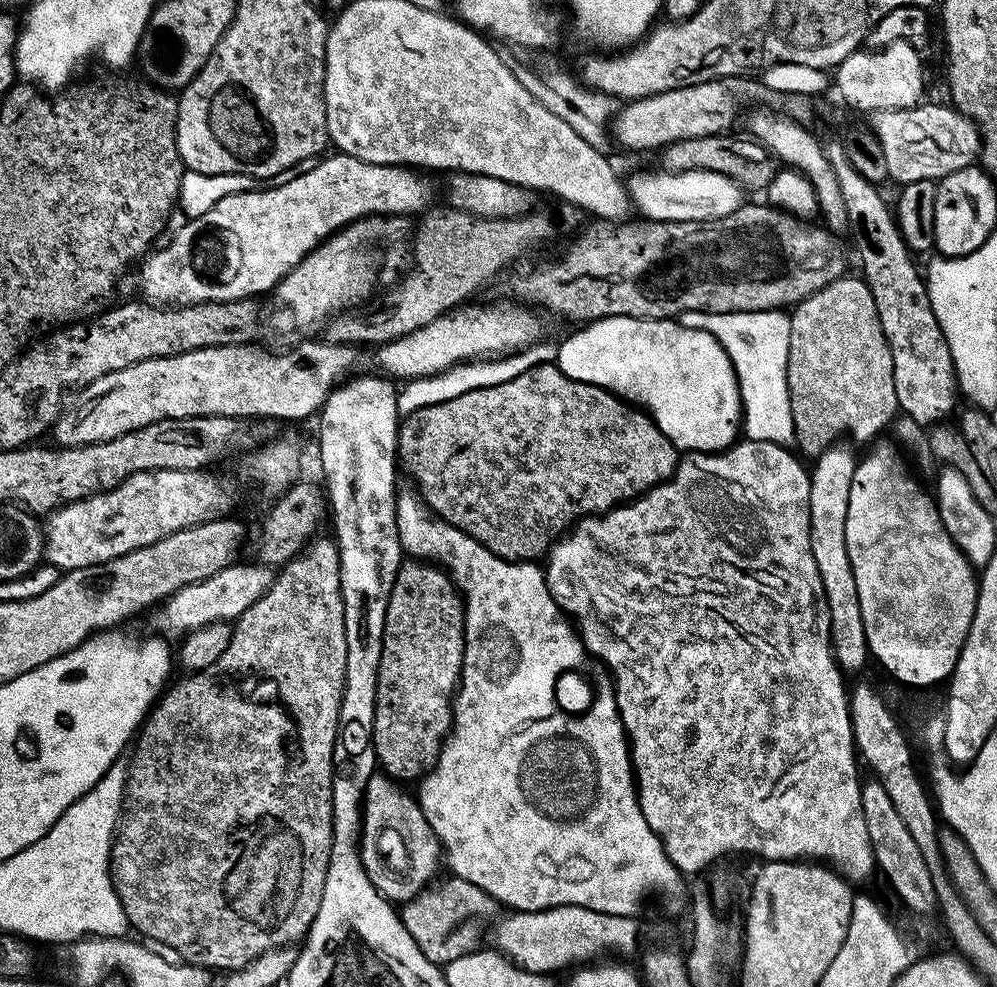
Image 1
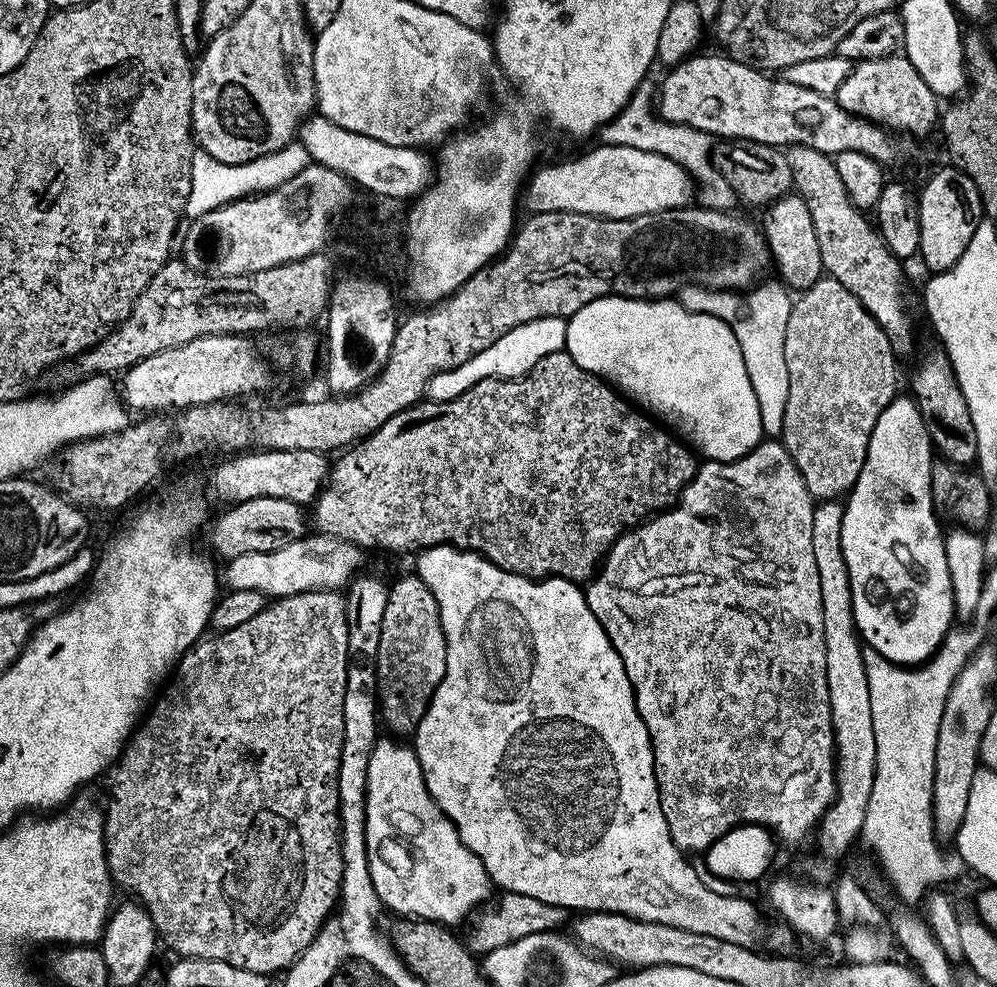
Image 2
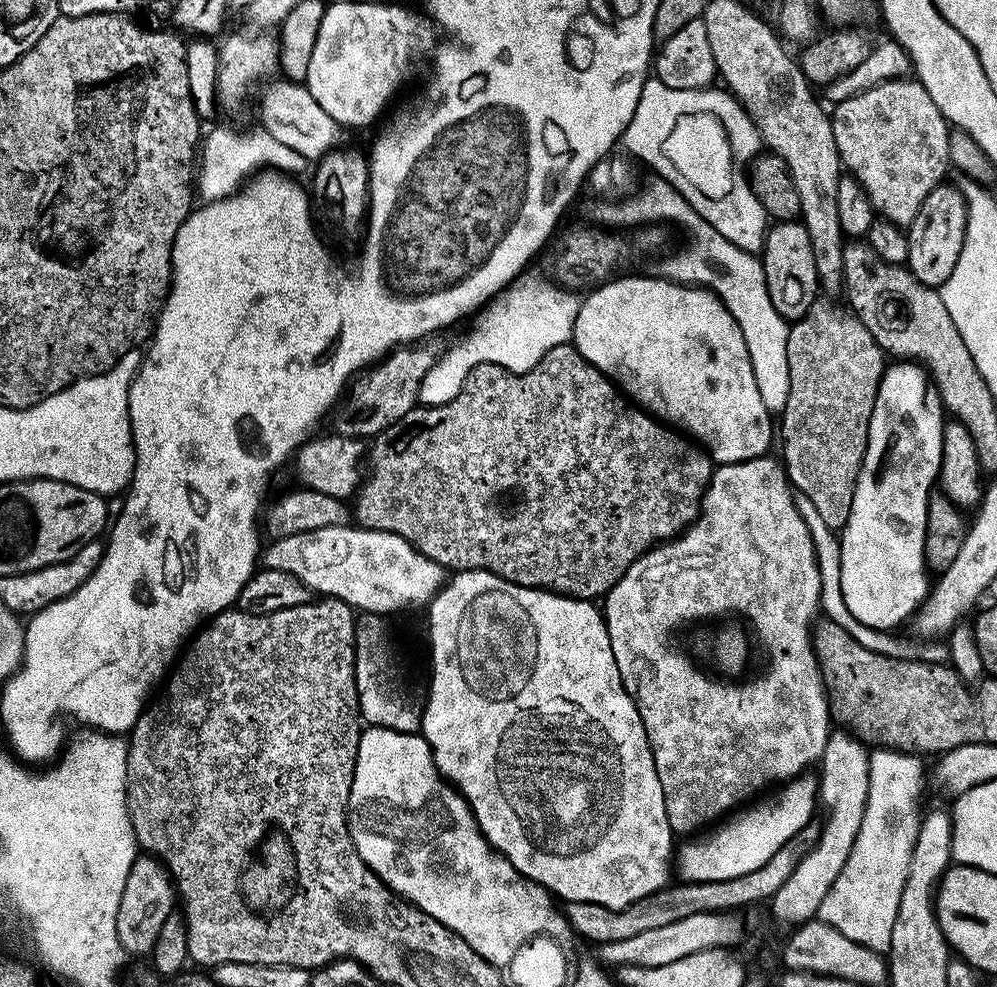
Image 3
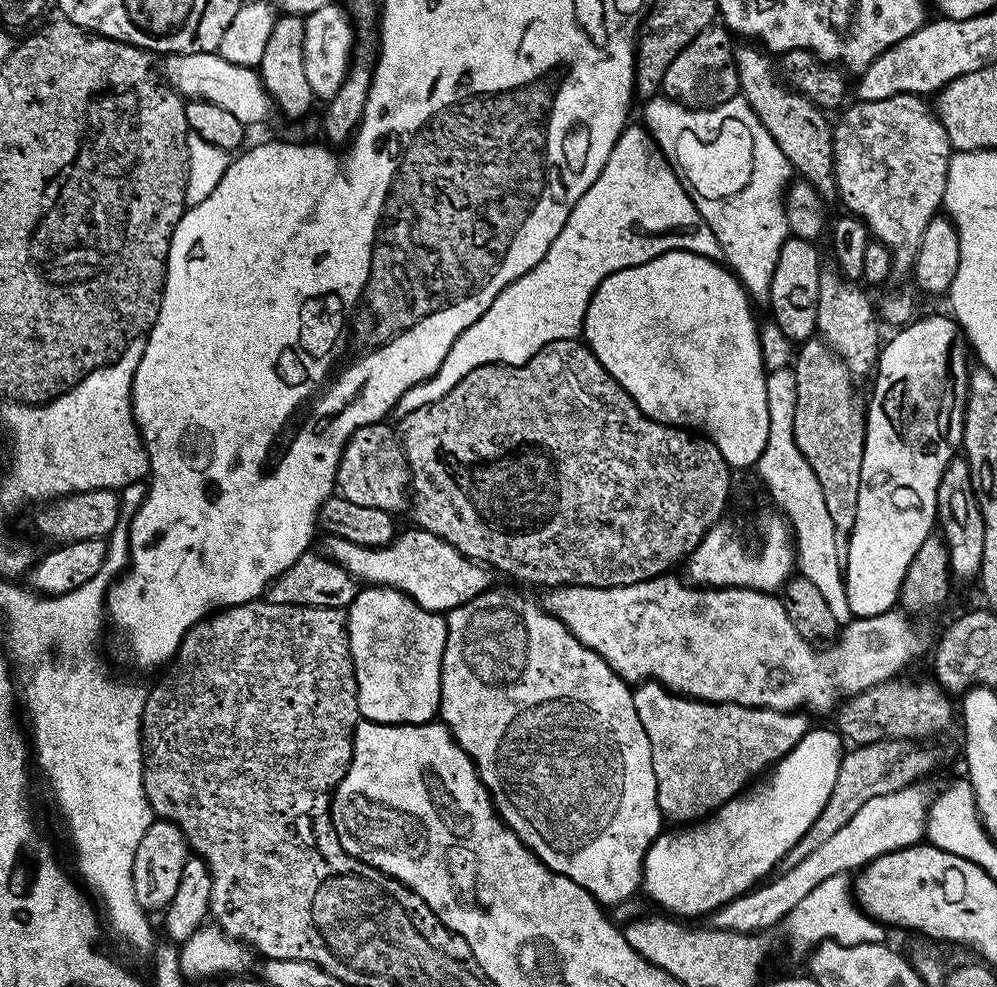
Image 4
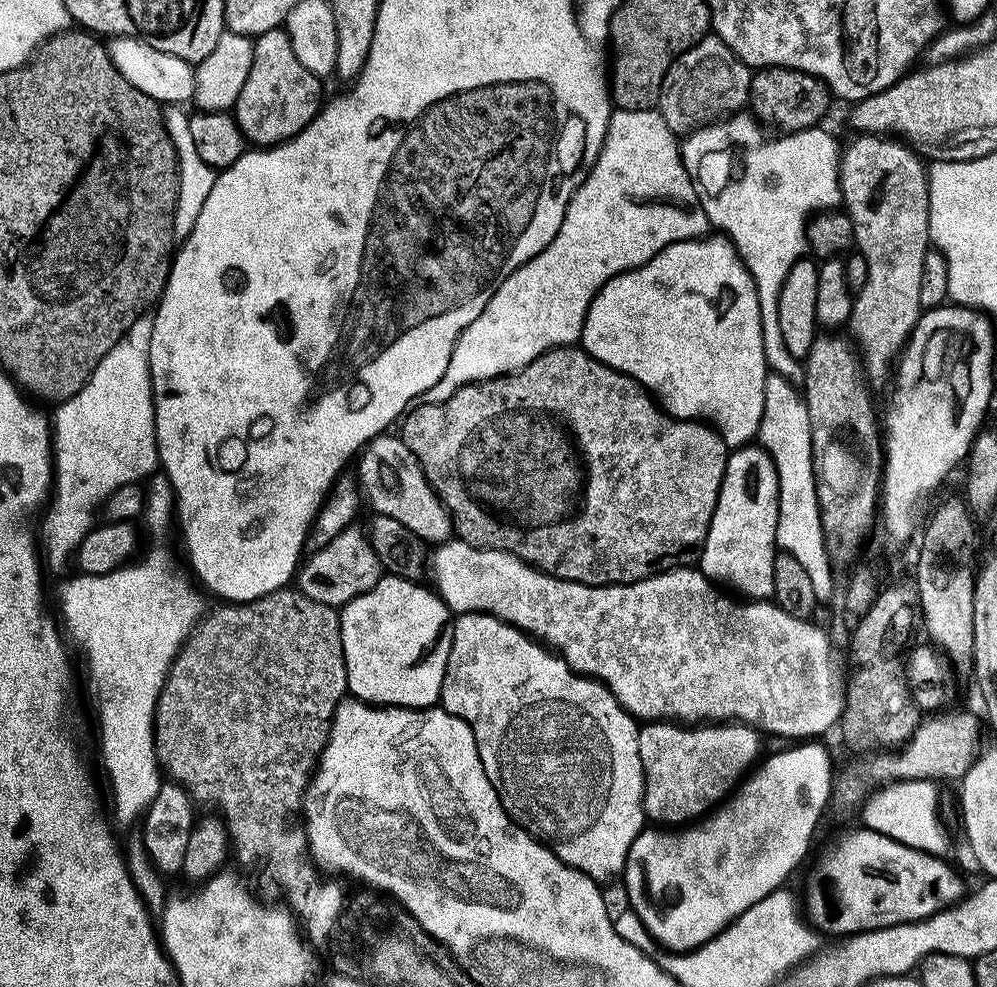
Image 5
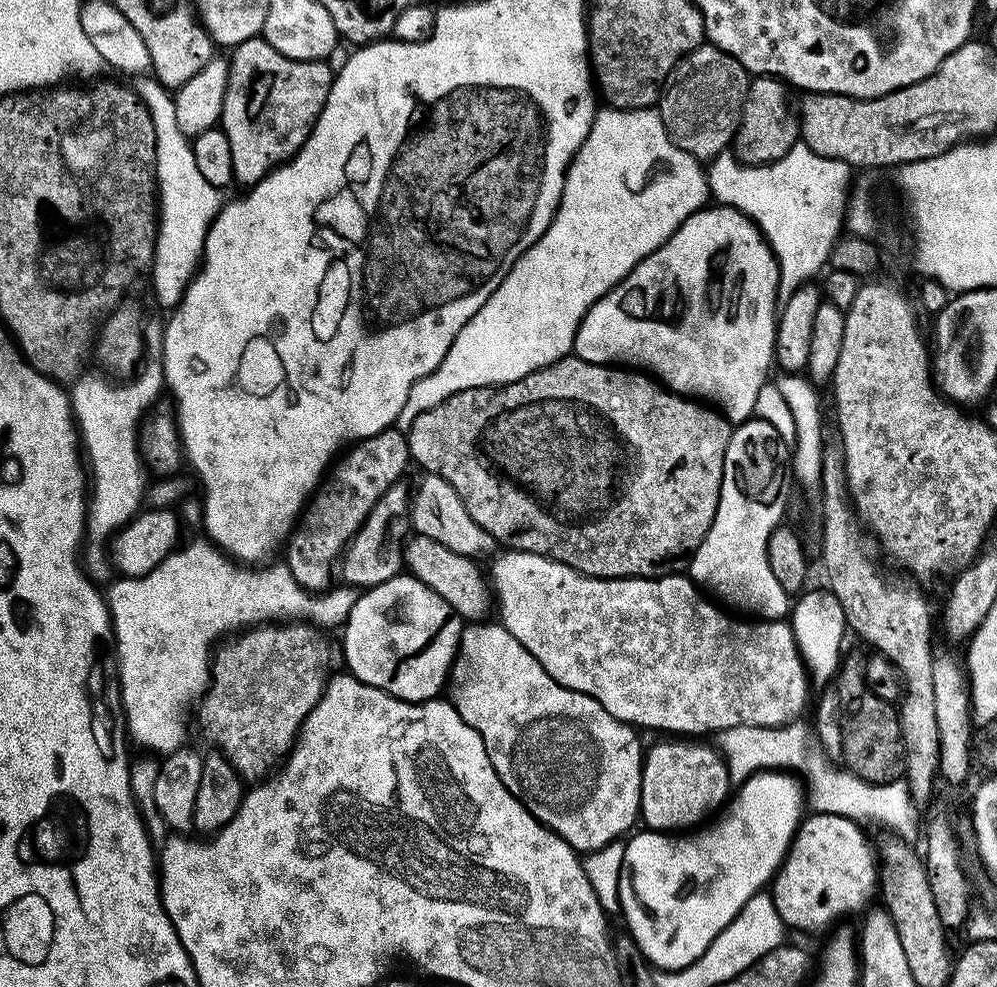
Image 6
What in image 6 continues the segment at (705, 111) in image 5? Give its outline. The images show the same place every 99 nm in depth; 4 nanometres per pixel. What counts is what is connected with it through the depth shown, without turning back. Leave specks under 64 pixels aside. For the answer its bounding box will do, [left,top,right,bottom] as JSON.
[658,42,750,162]

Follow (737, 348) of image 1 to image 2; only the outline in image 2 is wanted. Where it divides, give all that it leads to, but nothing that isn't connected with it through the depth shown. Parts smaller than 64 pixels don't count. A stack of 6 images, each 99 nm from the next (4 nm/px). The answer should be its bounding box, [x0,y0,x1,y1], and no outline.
[699,282,794,438]

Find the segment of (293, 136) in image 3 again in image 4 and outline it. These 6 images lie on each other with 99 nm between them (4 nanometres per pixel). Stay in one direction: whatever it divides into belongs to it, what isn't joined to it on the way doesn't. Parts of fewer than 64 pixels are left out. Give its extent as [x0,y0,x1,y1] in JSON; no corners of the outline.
[163,52,270,126]

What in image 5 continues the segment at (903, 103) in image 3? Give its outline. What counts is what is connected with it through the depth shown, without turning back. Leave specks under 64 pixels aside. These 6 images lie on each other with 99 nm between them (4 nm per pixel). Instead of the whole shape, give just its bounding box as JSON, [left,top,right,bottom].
[840,134,930,380]

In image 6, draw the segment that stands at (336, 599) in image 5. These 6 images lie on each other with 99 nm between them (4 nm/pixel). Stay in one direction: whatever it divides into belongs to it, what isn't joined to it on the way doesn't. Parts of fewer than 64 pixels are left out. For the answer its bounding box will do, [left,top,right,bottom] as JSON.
[338,482,410,590]

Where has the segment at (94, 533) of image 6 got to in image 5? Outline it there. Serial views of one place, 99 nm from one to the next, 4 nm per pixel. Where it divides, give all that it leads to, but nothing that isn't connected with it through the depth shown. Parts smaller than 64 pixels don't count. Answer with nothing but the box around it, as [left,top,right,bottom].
[38,342,160,572]

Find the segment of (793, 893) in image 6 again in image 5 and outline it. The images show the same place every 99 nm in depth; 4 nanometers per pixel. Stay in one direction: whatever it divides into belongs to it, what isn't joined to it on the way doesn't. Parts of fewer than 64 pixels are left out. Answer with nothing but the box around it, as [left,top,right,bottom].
[802,826,966,938]

